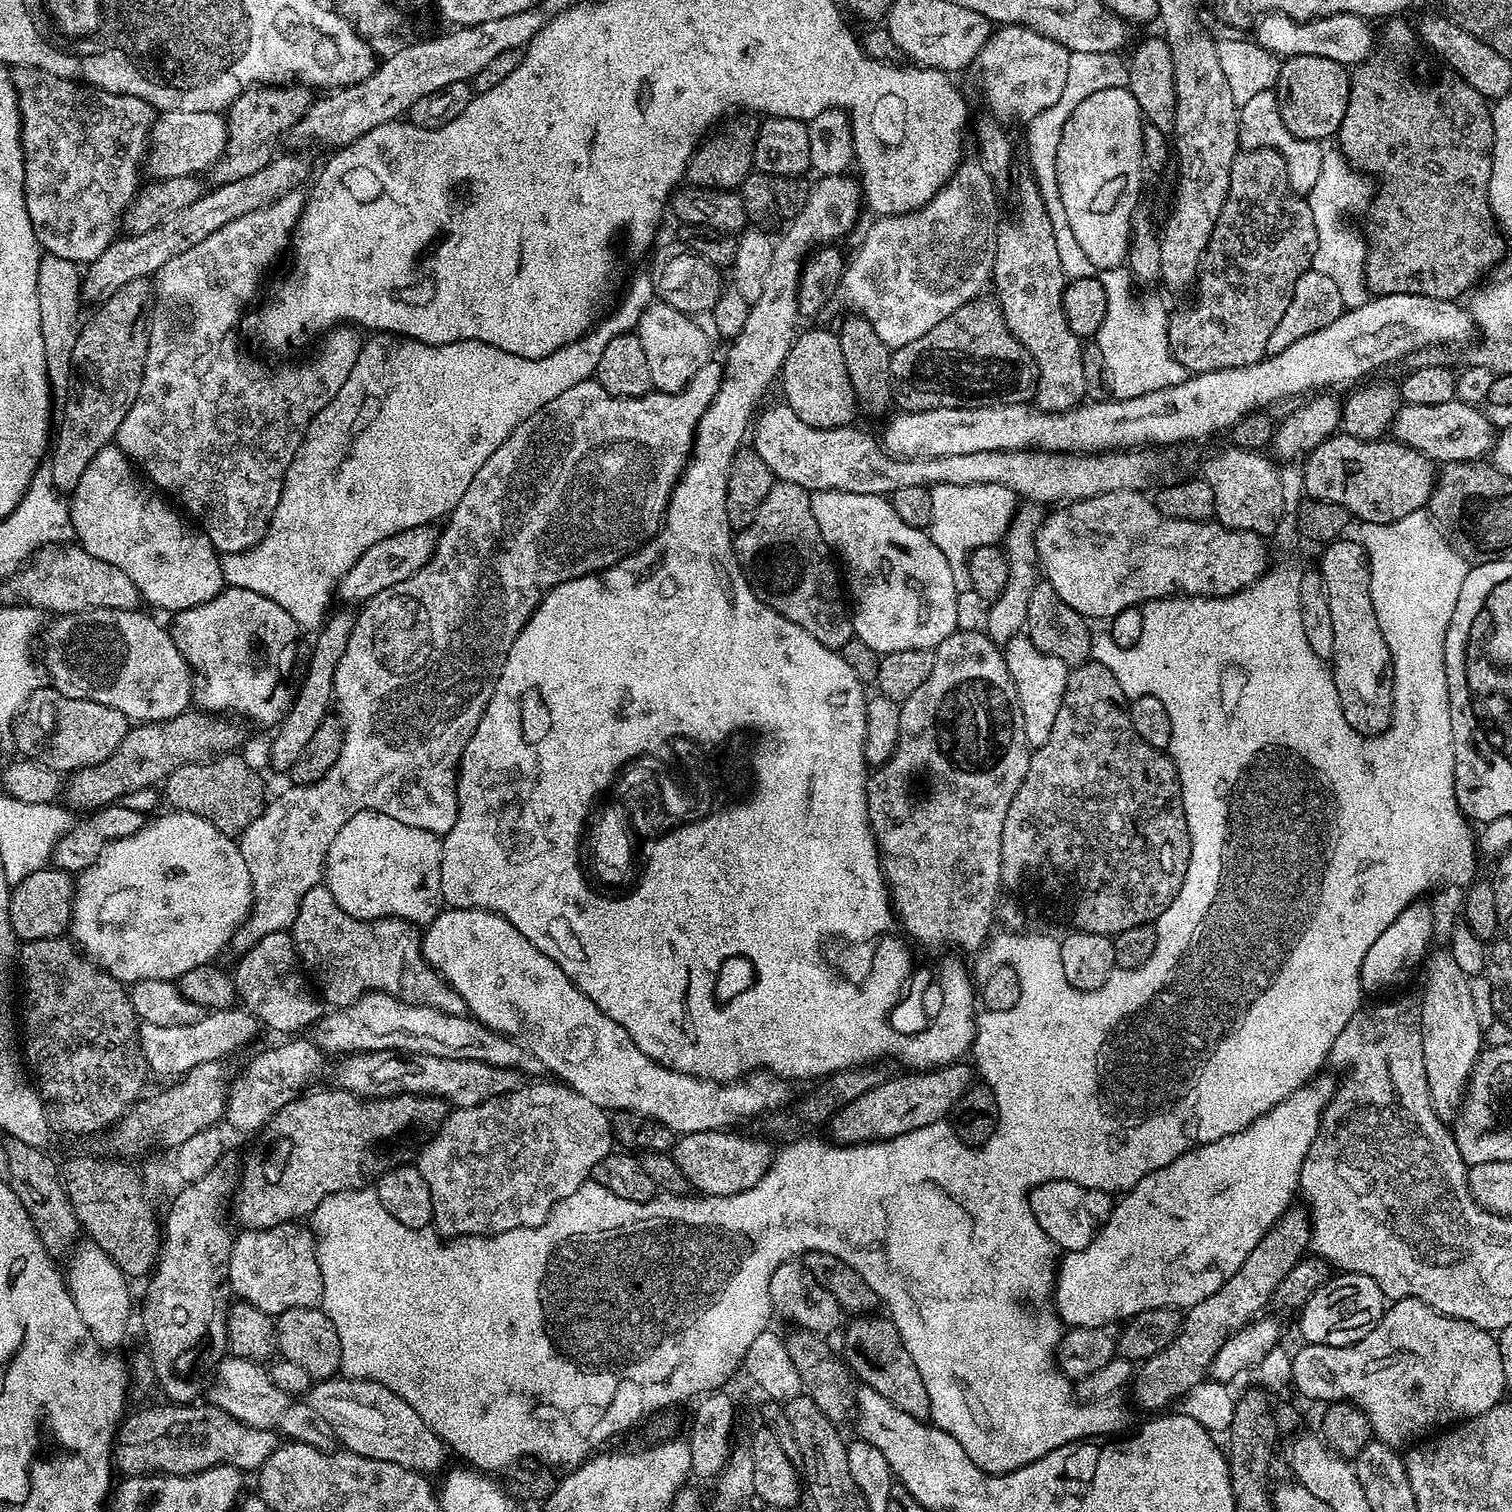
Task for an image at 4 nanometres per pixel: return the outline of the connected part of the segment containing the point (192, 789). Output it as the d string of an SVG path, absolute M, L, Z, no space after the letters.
M229 754L204 761L202 764L183 764L174 769L163 781L162 789L177 812L198 814L198 818L206 818L222 834L238 838L263 814L266 807L264 796L264 780L243 760L243 755Z

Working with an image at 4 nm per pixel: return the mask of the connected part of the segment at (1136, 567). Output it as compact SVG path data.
M1123 488L1113 492L1103 492L1097 496L1091 496L1085 500L1074 500L1065 503L1063 506L1053 507L1040 523L1039 530L1036 531L1036 558L1039 571L1043 579L1058 593L1058 598L1066 602L1066 606L1078 610L1089 621L1104 620L1111 621L1112 617L1117 616L1122 610L1143 606L1149 600L1160 600L1163 596L1171 596L1177 592L1185 596L1229 596L1235 592L1248 588L1255 580L1269 571L1268 548L1265 537L1259 536L1256 532L1247 532L1241 528L1223 528L1219 522L1190 522L1189 520L1179 520L1178 518L1166 518L1162 510L1158 510L1151 499L1144 497L1143 491L1135 488Z

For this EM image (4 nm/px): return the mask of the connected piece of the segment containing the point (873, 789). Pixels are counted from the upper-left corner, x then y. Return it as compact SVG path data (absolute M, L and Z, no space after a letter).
M957 630L950 633L934 651L936 657L934 670L930 670L930 678L926 678L926 682L922 682L922 686L918 686L918 690L914 690L914 694L910 694L910 698L900 704L898 742L894 754L885 764L879 765L873 771L876 773L868 776L868 821L876 839L876 847L880 850L880 869L884 871L884 883L888 886L895 919L899 927L900 924L904 927L903 935L909 941L917 940L924 948L961 948L962 951L972 954L984 947L993 931L992 919L995 921L998 916L996 895L1002 892L1002 822L1006 822L1006 810L1010 810L1010 802L1014 794L1018 794L1022 778L1026 778L1030 749L1026 742L1026 726L1022 726L1018 690L1014 690L1014 678L1010 678L1010 670L1006 670L1001 645L991 640L983 631Z

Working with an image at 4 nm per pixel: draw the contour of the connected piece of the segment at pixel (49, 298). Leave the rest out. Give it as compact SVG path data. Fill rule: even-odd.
M41 255L38 262L38 314L42 314L42 346L46 354L48 383L56 398L64 398L69 394L69 384L72 381L71 355L82 325L80 304L82 305L81 269L66 258Z

